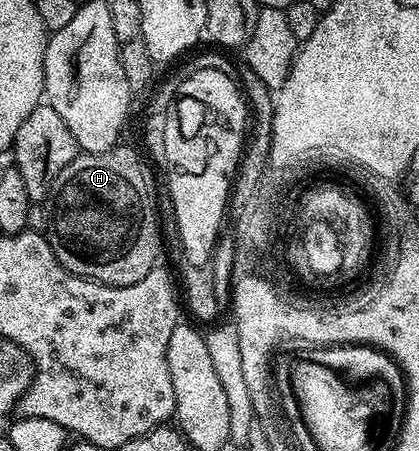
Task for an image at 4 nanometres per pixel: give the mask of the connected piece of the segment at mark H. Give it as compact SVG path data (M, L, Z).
M117 143L110 151L101 153L81 152L73 161L66 163L62 171L58 171L46 198L46 236L62 267L79 277L89 277L92 281L114 287L126 287L138 283L138 279L146 279L146 275L157 268L160 245L162 249L160 217L156 214L158 181L152 178L153 166L145 160L139 148L131 149L124 144Z

